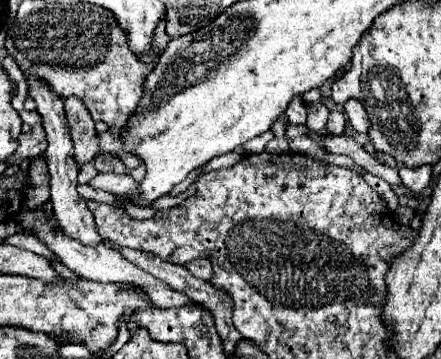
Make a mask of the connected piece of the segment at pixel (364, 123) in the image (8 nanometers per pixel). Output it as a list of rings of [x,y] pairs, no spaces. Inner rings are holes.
[[[350,98],[342,108],[344,108],[346,116],[348,116],[348,122],[354,126],[354,130],[366,134],[368,128],[370,128],[370,124],[368,124],[368,116],[366,116],[364,106],[362,106],[358,100],[352,100],[352,98]]]

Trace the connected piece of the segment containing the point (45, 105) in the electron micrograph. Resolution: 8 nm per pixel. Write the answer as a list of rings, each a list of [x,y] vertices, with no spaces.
[[[30,80],[28,82],[28,94],[36,100],[36,110],[42,116],[42,126],[46,130],[46,140],[48,140],[48,148],[46,148],[46,162],[50,168],[50,202],[54,206],[54,216],[58,220],[58,226],[62,228],[62,232],[74,240],[78,240],[84,246],[100,246],[102,238],[96,232],[96,224],[94,224],[94,216],[86,206],[86,200],[78,196],[76,192],[76,176],[78,176],[78,168],[76,168],[76,160],[74,160],[74,146],[70,140],[70,128],[66,122],[66,114],[64,114],[64,104],[62,100],[54,94],[48,92],[44,88],[44,84],[40,84],[40,80]]]

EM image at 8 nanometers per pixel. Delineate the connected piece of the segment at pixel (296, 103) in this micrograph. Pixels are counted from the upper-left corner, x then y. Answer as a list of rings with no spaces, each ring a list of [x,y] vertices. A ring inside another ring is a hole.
[[[296,96],[292,100],[292,104],[286,110],[286,116],[290,124],[306,124],[306,106],[302,102],[302,96]]]

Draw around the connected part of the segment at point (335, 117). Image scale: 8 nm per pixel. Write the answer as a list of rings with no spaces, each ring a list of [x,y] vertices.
[[[332,110],[332,112],[330,112],[330,116],[328,116],[328,124],[326,124],[328,134],[332,134],[332,136],[344,134],[344,128],[346,128],[344,114],[342,114],[342,112],[338,112],[338,110]]]

